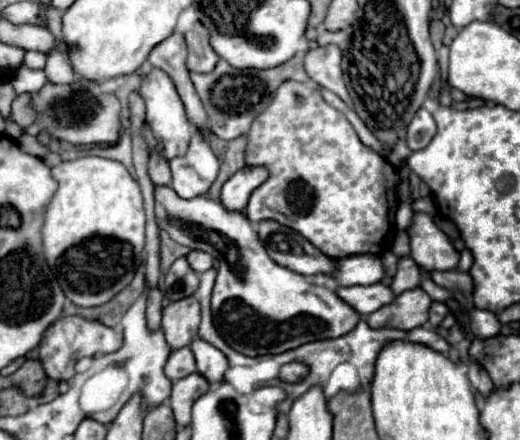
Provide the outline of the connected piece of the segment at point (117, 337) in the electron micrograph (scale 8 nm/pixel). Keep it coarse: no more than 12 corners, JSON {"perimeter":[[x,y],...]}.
{"perimeter":[[82,317],[58,319],[40,341],[50,379],[82,357],[114,353],[124,335]]}

